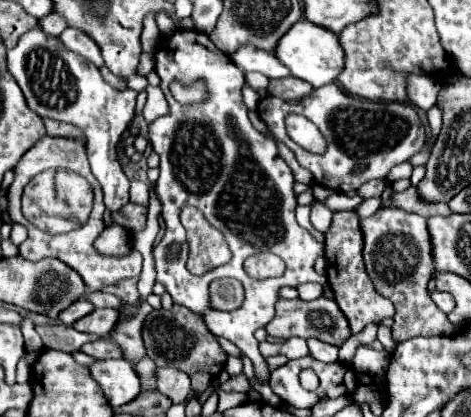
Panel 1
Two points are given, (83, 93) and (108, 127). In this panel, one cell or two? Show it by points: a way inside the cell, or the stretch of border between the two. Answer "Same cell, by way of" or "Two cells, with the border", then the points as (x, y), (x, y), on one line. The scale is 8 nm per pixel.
Same cell, by way of (95, 111)

